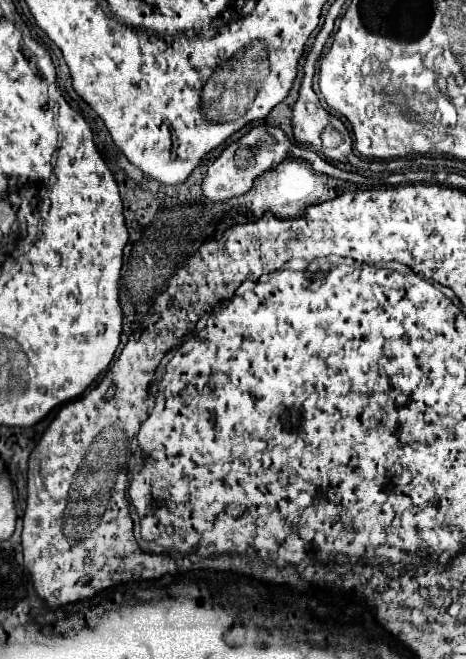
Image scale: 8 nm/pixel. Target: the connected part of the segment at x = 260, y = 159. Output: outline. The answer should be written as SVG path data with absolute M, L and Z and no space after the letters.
M271 125L253 127L239 141L233 141L231 145L227 145L223 153L211 163L203 179L203 195L209 197L211 201L225 201L237 195L245 195L259 175L279 165L279 155L281 155L281 161L283 157L291 157L291 149L293 149L293 143L285 135L281 135L279 127L271 127Z

